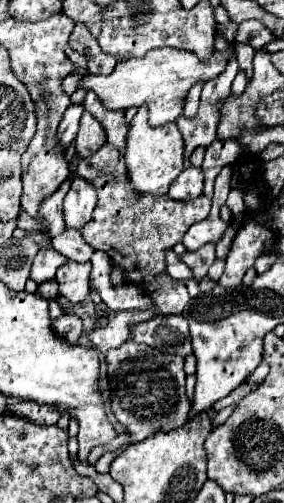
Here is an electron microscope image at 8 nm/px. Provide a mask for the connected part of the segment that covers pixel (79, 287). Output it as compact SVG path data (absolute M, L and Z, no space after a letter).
M66 262L56 272L56 282L60 286L60 294L66 296L72 304L84 302L90 294L90 272L92 262Z

